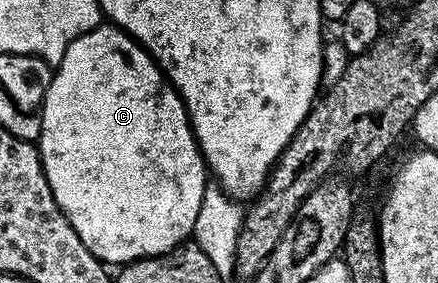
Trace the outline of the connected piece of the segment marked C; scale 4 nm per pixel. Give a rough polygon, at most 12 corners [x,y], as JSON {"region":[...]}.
{"region":[[118,26],[65,48],[37,145],[100,262],[184,245],[187,105]]}

